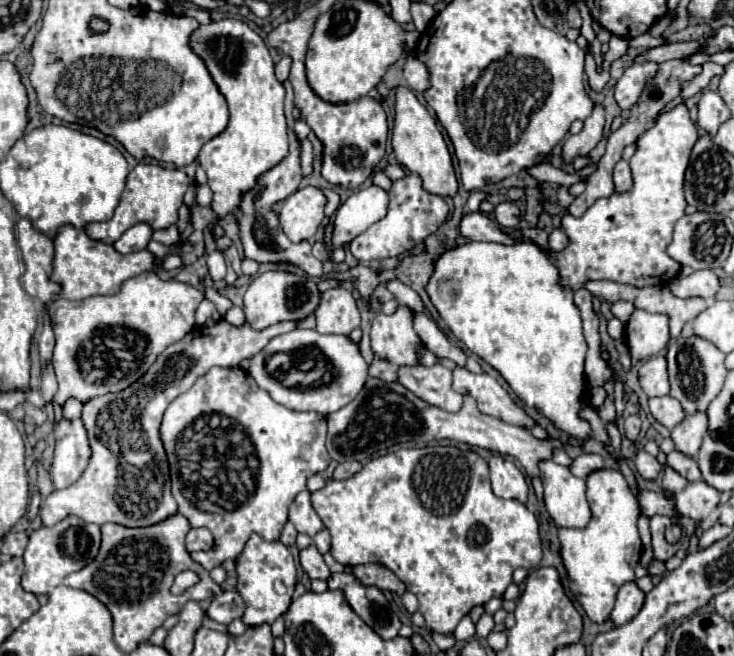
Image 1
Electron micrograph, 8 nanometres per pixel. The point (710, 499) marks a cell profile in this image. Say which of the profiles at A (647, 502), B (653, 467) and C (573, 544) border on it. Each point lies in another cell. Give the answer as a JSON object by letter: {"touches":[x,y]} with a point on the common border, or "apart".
{"A":{"touches":[674,506]},"B":"apart","C":"apart"}

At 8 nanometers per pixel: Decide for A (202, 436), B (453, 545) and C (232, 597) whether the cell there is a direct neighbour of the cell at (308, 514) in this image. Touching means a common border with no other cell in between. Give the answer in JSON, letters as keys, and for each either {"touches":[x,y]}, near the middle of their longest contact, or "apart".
{"A":{"touches":[291,502]},"B":{"touches":[315,512]},"C":"apart"}

